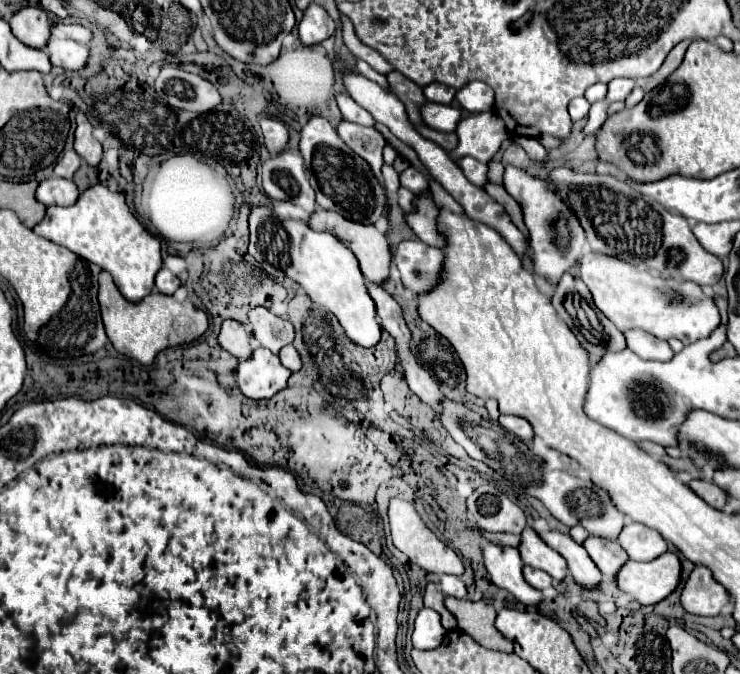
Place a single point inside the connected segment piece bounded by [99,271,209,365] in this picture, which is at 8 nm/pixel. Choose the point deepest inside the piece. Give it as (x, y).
(139, 331)

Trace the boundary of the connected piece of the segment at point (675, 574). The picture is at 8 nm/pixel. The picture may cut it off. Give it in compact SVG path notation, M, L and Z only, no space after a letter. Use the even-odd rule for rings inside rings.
M667 551L649 563L629 561L617 573L617 587L633 593L641 605L655 605L667 599L677 589L679 581L681 563L679 555L673 551Z

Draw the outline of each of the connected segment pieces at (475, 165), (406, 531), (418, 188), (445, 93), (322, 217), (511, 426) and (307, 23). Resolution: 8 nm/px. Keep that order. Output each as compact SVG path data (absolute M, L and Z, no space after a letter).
M463 157L459 163L457 163L461 169L463 169L463 173L465 173L465 177L473 183L473 185L477 185L477 187L485 187L485 183L487 183L487 165L485 163L479 163L477 159L473 159L473 157Z
M391 499L389 503L389 525L391 525L391 537L395 547L405 553L411 563L419 565L421 569L429 571L429 573L449 573L449 575L461 575L463 573L463 563L459 559L459 555L447 547L443 541L437 539L437 535L427 529L427 525L421 521L421 517L417 515L415 507L403 499Z
M407 167L401 173L401 185L407 187L409 191L413 191L413 193L421 193L421 191L427 191L429 189L427 175L421 173L421 171L417 171L415 167Z
M431 83L431 85L423 87L423 93L425 93L427 101L443 103L443 105L453 103L453 97L455 97L455 89L447 87L447 85L441 85L441 83Z
M321 207L309 217L309 227L315 231L327 231L331 235L335 235L345 247L349 247L353 251L353 255L359 261L361 273L367 277L367 281L371 283L381 283L383 279L387 279L389 275L389 263L391 263L391 249L389 243L385 239L385 235L375 227L375 225L367 225L367 223L355 223L349 219L343 219L339 213L333 211L323 211Z
M501 415L501 417L499 417L499 423L501 423L503 427L507 427L507 431L515 433L515 435L517 435L519 439L523 439L523 441L531 441L531 439L535 437L533 427L527 425L527 421L525 421L523 417L517 417L517 415Z
M311 3L303 19L299 23L299 37L305 45L317 45L335 33L335 21L327 15L327 11L315 3Z

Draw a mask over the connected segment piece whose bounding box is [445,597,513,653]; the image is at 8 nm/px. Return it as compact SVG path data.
M445 597L445 607L455 615L459 629L471 635L481 647L513 653L513 643L507 641L493 625L495 621L493 601L489 599L467 601L467 599Z

